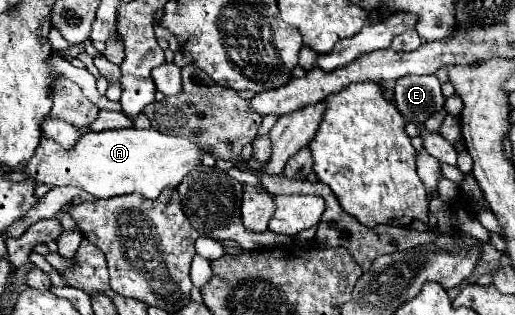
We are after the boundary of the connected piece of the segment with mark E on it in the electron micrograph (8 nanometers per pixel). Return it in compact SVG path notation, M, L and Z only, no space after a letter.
M404 75L394 87L396 107L404 117L426 121L444 107L440 81L436 75Z

